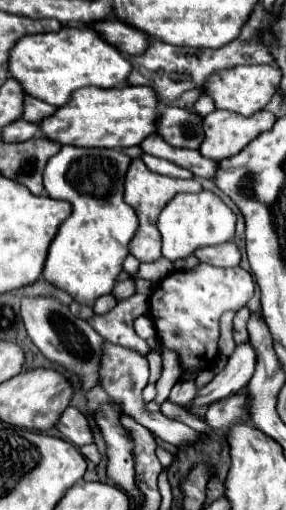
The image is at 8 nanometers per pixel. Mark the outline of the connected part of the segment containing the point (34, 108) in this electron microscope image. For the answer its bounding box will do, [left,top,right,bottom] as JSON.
[23,97,55,123]

